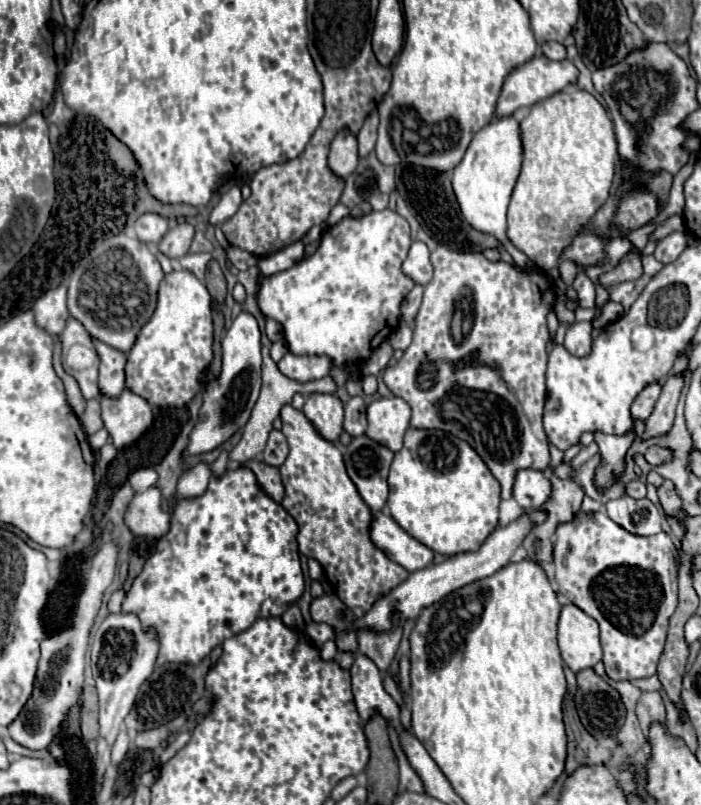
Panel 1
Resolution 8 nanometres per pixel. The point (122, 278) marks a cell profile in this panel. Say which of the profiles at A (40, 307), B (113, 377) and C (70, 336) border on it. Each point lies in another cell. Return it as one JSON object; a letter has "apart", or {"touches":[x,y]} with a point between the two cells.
{"A":{"touches":[66,300]},"B":{"touches":[110,345]},"C":{"touches":[82,324]}}

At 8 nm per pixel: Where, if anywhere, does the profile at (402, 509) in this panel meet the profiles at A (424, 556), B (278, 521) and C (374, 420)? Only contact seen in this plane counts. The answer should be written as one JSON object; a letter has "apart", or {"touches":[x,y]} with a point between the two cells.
{"A":{"touches":[407,532]},"B":"apart","C":{"touches":[402,440]}}

